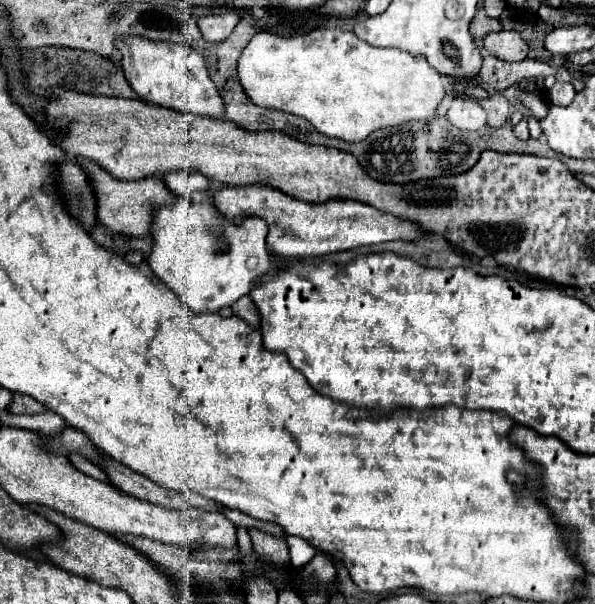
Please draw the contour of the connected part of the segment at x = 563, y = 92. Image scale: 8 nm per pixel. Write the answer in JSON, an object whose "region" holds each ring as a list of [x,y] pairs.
{"region":[[[556,82],[550,88],[550,100],[552,100],[552,104],[566,106],[566,104],[570,104],[570,100],[574,100],[574,96],[576,96],[576,88],[570,82]]]}

